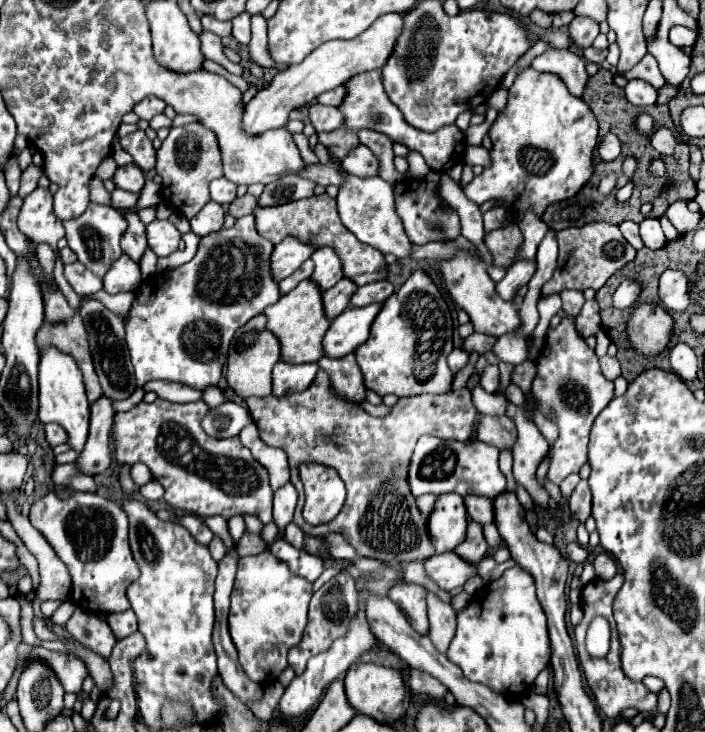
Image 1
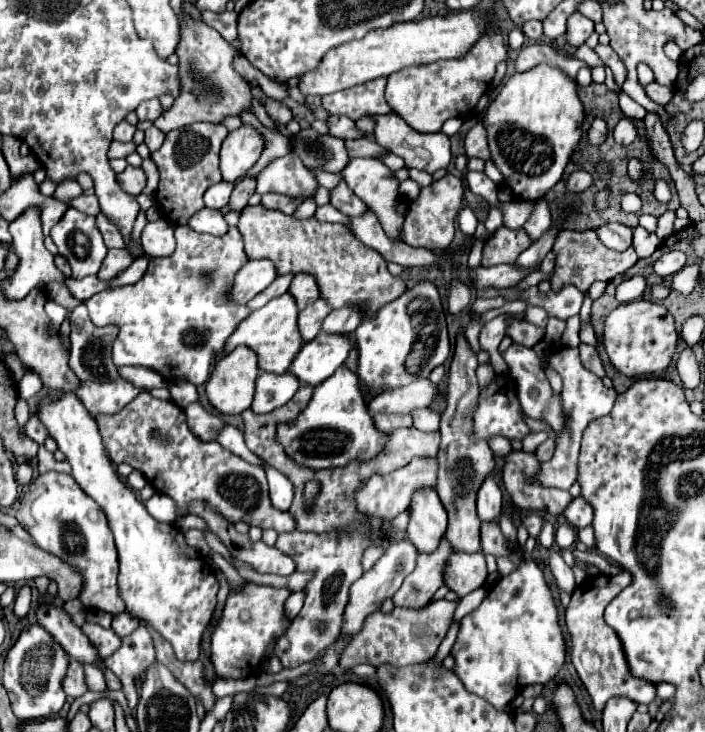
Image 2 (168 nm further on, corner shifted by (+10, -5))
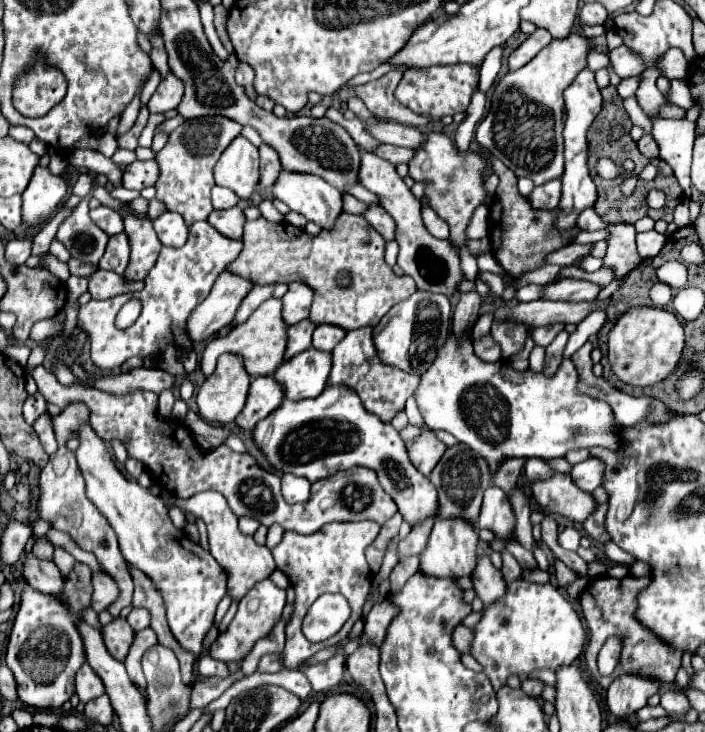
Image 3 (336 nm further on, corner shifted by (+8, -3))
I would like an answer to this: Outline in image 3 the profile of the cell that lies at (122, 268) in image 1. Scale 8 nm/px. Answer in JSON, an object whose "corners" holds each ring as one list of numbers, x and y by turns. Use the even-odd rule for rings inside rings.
{"corners":[[118,233,116,237,110,237,104,257,100,259,100,269,110,269,116,273,124,273,130,259,130,247,126,233]]}

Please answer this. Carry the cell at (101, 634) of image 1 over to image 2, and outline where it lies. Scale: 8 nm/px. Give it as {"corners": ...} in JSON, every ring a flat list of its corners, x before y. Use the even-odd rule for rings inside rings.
{"corners":[[86,623,82,627,82,631,88,635,92,645,98,649,102,659,110,657,122,645,122,639,112,629,104,629,104,627,96,625,96,623]]}

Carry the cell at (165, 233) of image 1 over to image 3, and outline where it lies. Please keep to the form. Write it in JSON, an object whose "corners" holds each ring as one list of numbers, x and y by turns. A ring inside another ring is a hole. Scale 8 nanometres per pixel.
{"corners":[[166,211,152,223,154,223,154,231,162,245,166,245,166,247,182,247,184,245,186,237,188,237,188,225,184,223,184,219,178,213]]}

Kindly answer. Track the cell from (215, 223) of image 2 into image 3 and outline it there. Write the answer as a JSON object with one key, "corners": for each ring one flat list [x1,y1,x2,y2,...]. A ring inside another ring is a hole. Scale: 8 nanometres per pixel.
{"corners":[[232,207,226,211,212,211,206,219,212,227,216,227,222,235,230,239,242,239,242,225,244,225,244,215,240,207]]}

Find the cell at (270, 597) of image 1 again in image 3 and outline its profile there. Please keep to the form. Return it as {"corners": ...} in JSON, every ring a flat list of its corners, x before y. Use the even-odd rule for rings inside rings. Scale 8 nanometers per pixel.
{"corners":[[264,579,260,583,256,583,242,599,240,599,240,605,238,605,238,611,234,615,234,619,230,621,228,629,224,633,218,635,218,639,212,643,210,647,210,655,218,661,236,661,240,663,254,647,256,641,264,639,270,635,272,627,280,621,280,615,282,615,282,609,286,605,286,591,276,587,270,579]]}

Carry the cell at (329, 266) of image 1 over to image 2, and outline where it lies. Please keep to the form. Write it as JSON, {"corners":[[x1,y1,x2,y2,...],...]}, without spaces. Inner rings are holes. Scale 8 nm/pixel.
{"corners":[[296,275,296,277,292,279,292,285,290,285,290,291,288,291,288,293,296,299,298,309,314,303,314,299,320,297,318,283,316,283,316,279,312,279,310,275]]}

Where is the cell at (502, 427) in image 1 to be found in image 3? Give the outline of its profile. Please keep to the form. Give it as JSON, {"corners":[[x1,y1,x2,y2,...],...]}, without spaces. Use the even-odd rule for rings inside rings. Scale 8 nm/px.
{"corners":[[554,473,548,479,530,481,532,499,546,511,564,515,576,523,584,521,594,509,594,499,590,493,576,489,572,479,564,473]]}

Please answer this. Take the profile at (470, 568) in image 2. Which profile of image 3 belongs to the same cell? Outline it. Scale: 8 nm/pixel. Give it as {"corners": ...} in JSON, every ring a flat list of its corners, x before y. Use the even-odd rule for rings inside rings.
{"corners":[[486,555,476,559,476,567,472,571,472,583,476,595,482,599,484,605,496,601,506,591,506,583,502,579,500,569,496,569]]}

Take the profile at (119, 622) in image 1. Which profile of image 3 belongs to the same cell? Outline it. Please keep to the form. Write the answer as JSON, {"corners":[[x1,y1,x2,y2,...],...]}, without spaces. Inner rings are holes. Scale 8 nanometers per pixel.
{"corners":[[132,609,126,617,126,621,132,625,134,631,140,631,140,629,146,629,150,625,150,617,148,617,148,611,146,609]]}

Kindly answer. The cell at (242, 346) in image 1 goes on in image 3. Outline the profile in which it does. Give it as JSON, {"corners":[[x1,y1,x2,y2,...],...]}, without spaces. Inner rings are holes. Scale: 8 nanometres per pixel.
{"corners":[[224,353,218,361,216,371,204,381,204,385,200,387,196,395,200,417,208,419,210,423,220,423,220,425,232,423,246,405,248,389,250,389,250,375,244,369,244,359,240,359,234,353]]}

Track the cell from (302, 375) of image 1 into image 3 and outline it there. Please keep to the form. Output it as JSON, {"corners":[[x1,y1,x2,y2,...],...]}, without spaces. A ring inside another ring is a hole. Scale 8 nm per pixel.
{"corners":[[272,375,256,377,250,385,248,401,240,417,236,417,236,423,242,429,254,429,256,423,266,419,274,409,278,409,282,401,284,401,284,389]]}

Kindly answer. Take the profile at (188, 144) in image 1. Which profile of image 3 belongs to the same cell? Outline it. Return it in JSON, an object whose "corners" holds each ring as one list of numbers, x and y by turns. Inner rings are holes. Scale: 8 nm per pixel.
{"corners":[[220,115,190,119,168,135,168,143,156,155,160,167,160,177,156,183,158,189,156,199,162,201,170,211,180,213,186,225,206,219,208,213,214,209,210,203,210,189,214,187,212,169,222,151,230,145,230,141,240,135,240,129,242,129,240,123]]}

